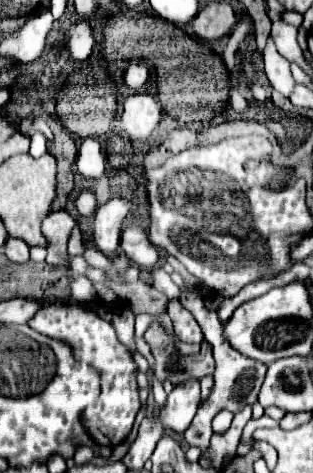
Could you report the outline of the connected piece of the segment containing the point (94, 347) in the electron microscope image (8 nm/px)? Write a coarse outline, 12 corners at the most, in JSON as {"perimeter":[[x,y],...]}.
{"perimeter":[[74,303],[42,307],[28,325],[68,341],[100,371],[86,413],[98,445],[130,435],[138,367],[112,323]]}

